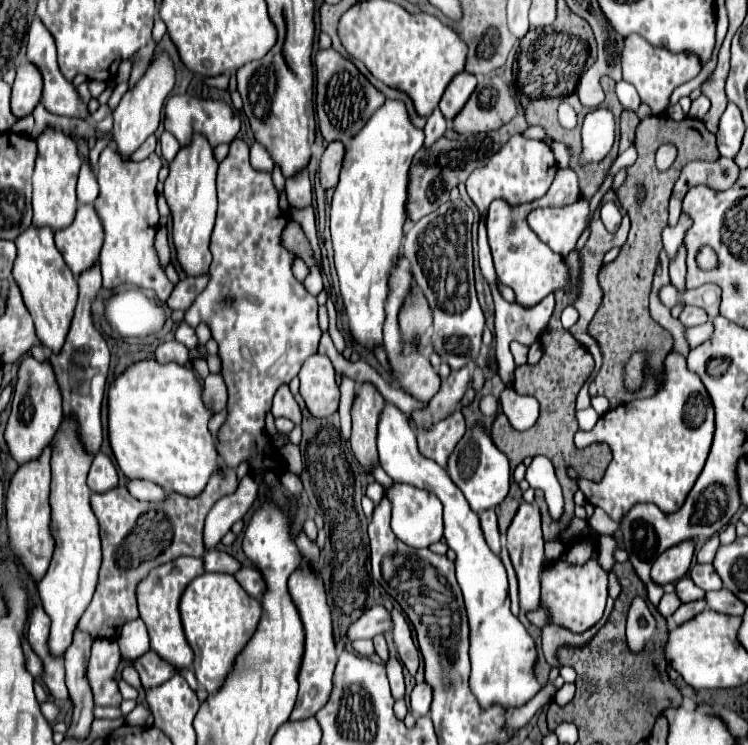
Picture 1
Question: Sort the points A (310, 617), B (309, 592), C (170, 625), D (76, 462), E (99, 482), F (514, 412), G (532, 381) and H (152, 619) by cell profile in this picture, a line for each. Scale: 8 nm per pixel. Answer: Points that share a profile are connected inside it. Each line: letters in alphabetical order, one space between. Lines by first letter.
A B
C H
D
E
F
G

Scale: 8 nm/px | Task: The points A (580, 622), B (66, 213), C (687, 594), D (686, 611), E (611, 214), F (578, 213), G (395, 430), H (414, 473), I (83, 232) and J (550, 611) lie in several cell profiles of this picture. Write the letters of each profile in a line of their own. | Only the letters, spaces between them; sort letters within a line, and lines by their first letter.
A J
B
C
D
E
F
G H
I

